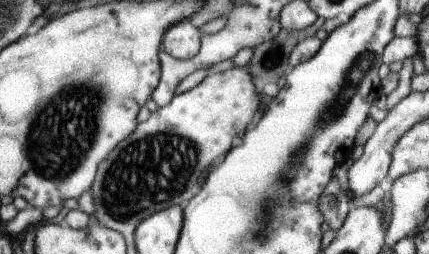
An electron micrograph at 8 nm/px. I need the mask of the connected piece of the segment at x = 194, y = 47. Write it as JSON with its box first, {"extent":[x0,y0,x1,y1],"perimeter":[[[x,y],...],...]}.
{"extent":[160,19,201,59],"perimeter":[[[189,19],[178,21],[163,34],[160,50],[177,59],[189,59],[198,54],[201,33]]]}

